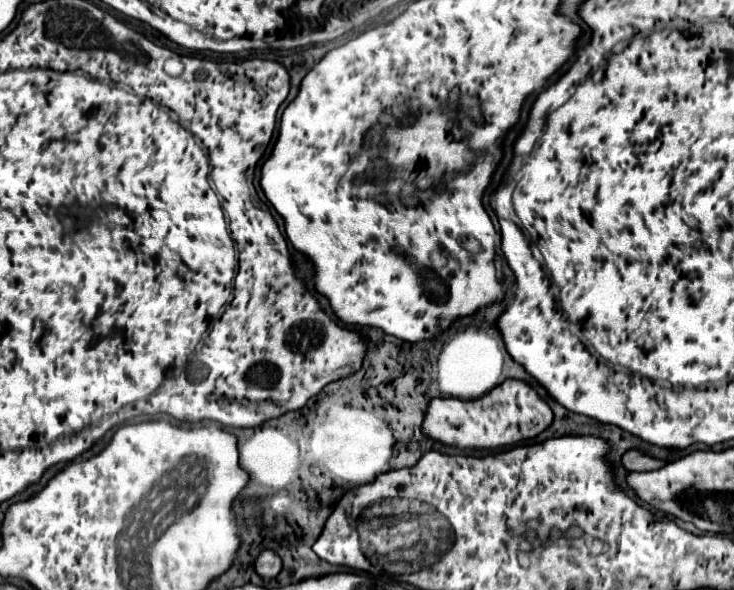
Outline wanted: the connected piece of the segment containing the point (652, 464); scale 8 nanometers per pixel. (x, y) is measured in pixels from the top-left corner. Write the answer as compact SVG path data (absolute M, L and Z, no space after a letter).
M629 450L625 456L623 456L623 466L629 470L629 472L651 472L651 470L657 470L657 468L663 468L667 462L665 460L659 460L659 458L653 458L641 450Z

